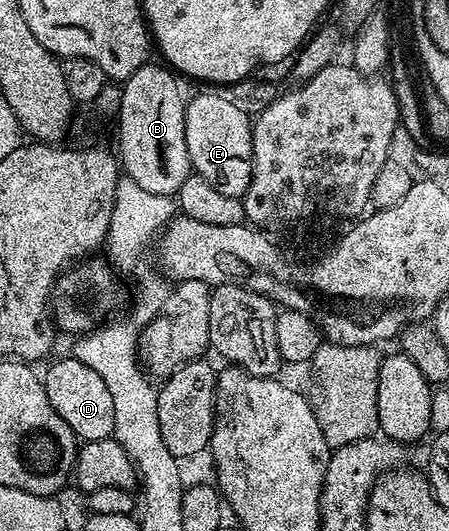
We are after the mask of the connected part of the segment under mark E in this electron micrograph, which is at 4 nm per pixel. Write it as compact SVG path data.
M219 93L199 94L185 106L185 144L191 169L224 196L242 198L253 172L252 119Z

